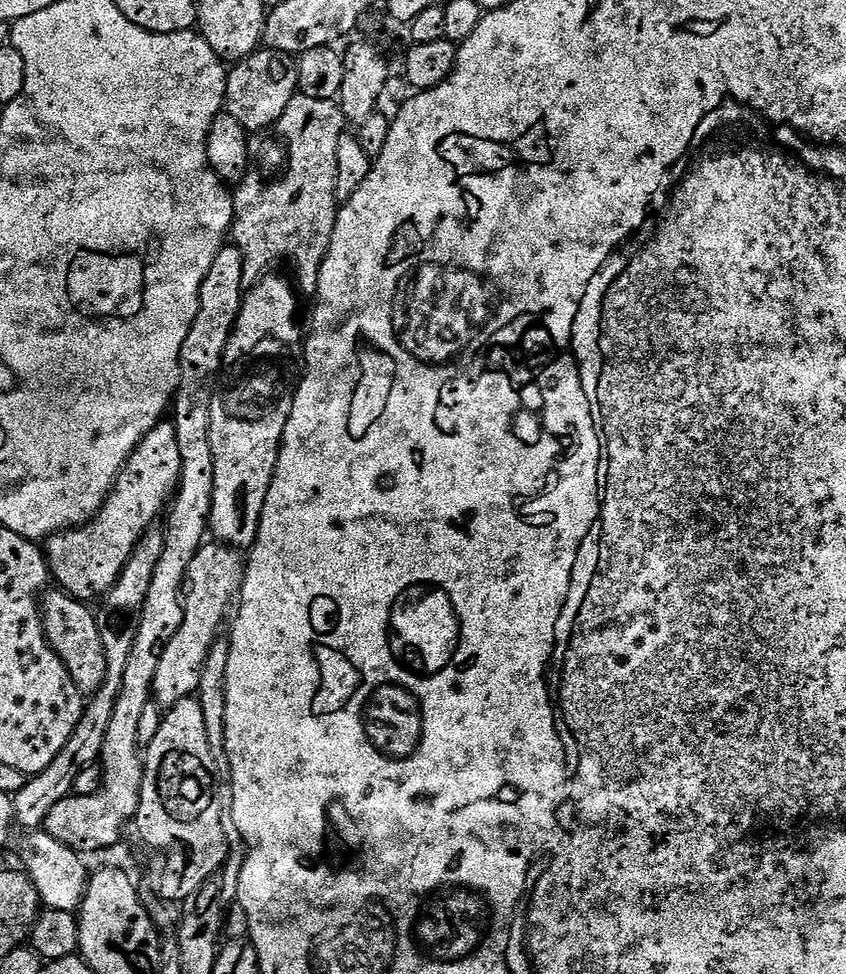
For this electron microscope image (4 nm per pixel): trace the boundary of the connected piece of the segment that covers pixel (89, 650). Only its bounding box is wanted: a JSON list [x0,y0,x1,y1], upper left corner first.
[46,590,107,694]

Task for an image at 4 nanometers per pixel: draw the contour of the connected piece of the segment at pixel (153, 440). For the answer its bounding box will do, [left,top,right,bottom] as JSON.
[46,422,184,598]

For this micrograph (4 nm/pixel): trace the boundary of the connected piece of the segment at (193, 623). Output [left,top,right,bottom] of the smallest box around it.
[152,542,246,706]

